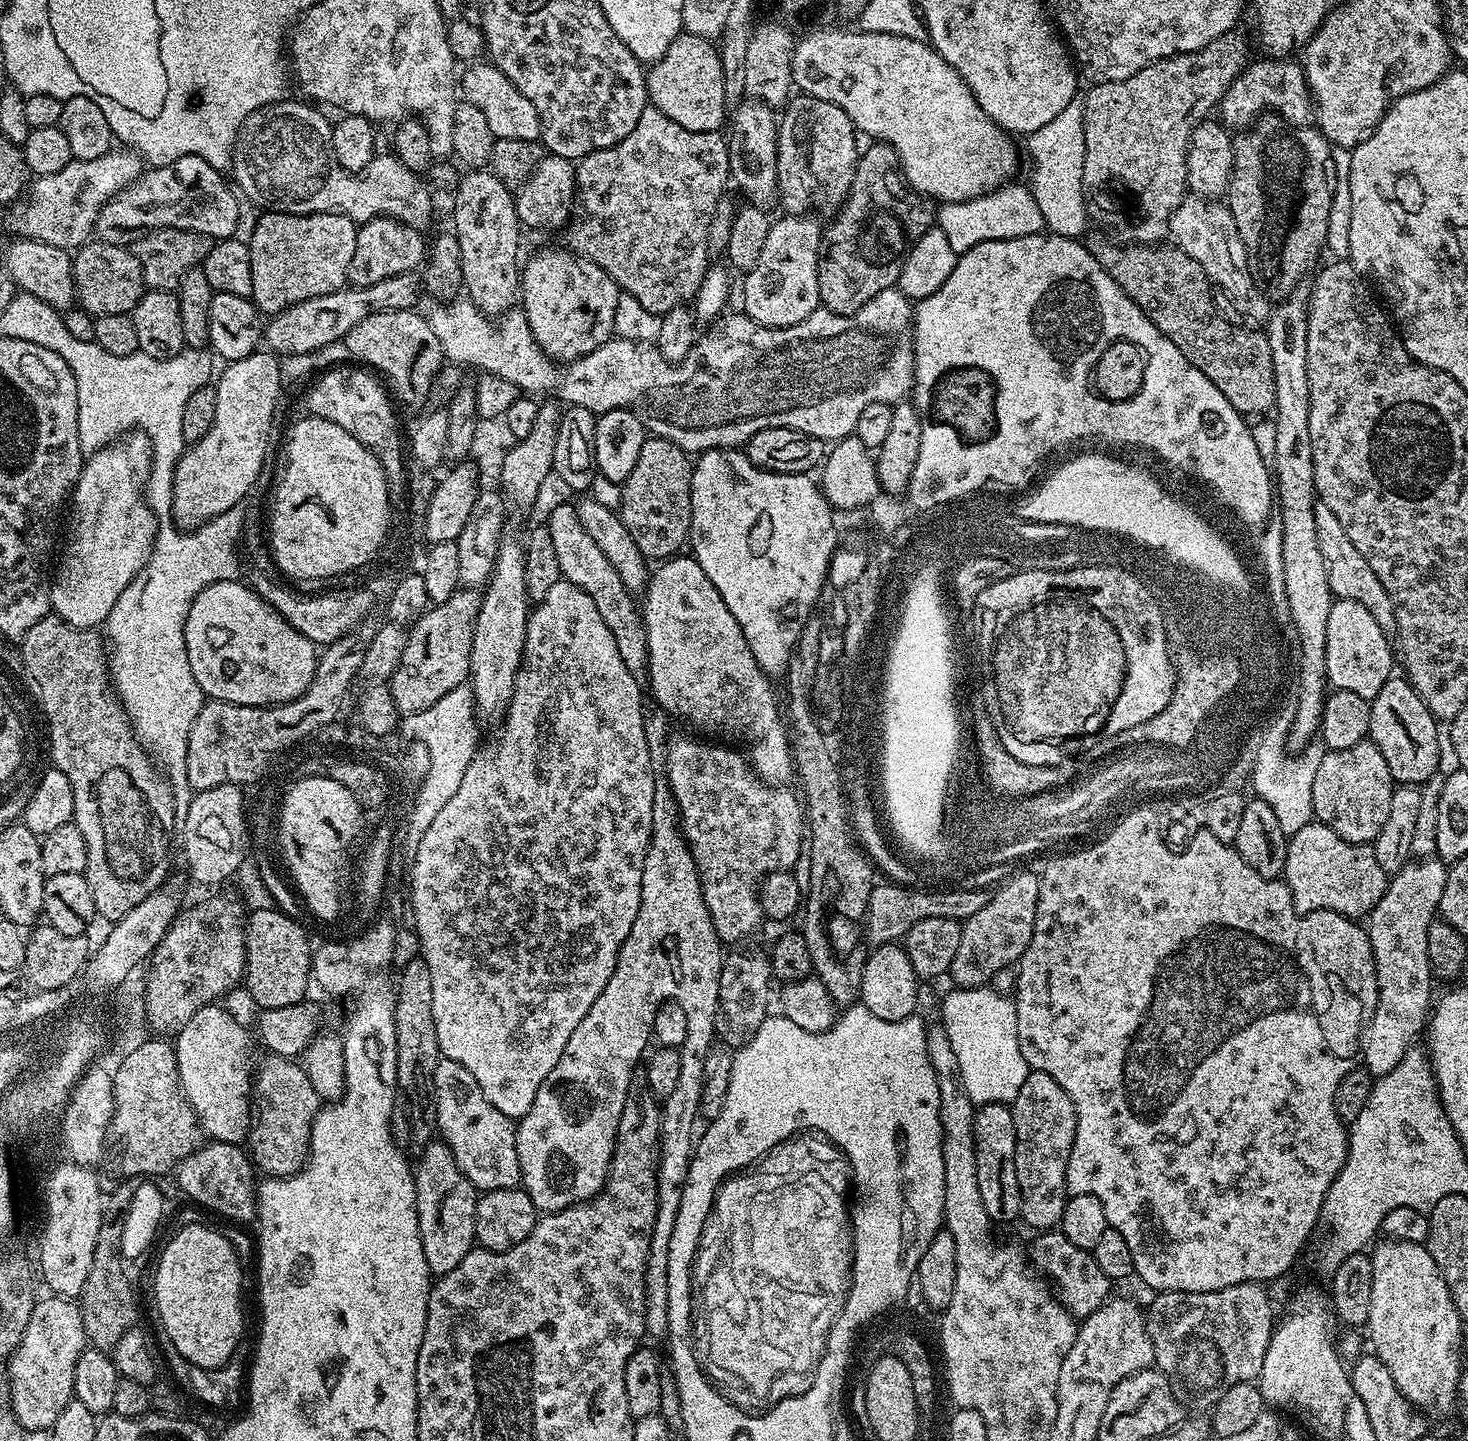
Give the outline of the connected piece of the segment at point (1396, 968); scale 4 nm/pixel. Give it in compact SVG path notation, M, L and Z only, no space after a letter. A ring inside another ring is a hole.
M1416 858L1404 865L1401 872L1395 873L1388 881L1386 894L1374 906L1374 910L1366 917L1366 931L1370 938L1372 957L1376 967L1376 981L1378 982L1378 998L1376 1006L1367 1017L1364 1031L1360 1037L1359 1055L1362 1057L1363 1067L1374 1078L1390 1074L1398 1062L1408 1053L1409 1048L1417 1043L1416 1035L1421 1035L1425 1029L1426 1019L1430 1014L1430 1005L1434 1000L1432 984L1434 977L1430 958L1426 954L1426 930L1430 930L1430 922L1437 919L1442 890L1446 886L1448 865L1439 858Z

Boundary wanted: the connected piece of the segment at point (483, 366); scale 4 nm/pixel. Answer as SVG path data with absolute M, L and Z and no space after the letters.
M898 287L887 288L879 292L870 302L863 304L854 314L843 316L842 314L834 314L830 309L823 306L814 310L814 314L810 314L810 318L805 320L797 320L789 323L787 326L769 326L767 323L752 320L749 316L737 314L737 316L725 315L723 319L715 325L709 336L704 336L695 341L692 349L686 354L683 361L680 363L669 363L663 357L660 349L648 342L637 342L634 340L621 340L613 338L606 341L602 346L598 346L593 352L587 352L581 356L579 360L574 360L565 363L563 366L558 366L557 361L538 346L538 342L534 338L534 334L530 330L530 322L526 318L526 314L522 310L513 310L504 313L499 317L498 322L493 322L484 313L479 312L471 300L467 298L453 298L447 302L436 306L433 312L427 313L430 326L434 330L434 334L438 334L438 342L444 347L445 357L449 361L452 360L456 364L473 364L474 367L480 368L481 373L489 372L498 378L506 378L506 382L514 382L518 385L521 393L537 394L536 392L556 392L555 399L563 402L565 405L571 406L577 404L586 410L595 412L609 412L615 408L627 408L644 423L645 429L652 436L660 436L663 440L674 442L683 452L689 454L699 454L709 452L715 448L736 448L737 446L747 445L748 439L754 434L758 434L758 430L766 430L767 428L789 428L790 430L802 430L802 434L810 434L814 438L825 442L837 442L851 437L858 426L858 418L862 415L862 410L866 410L866 406L871 406L873 402L886 402L890 405L895 405L897 402L903 401L905 397L912 391L914 383L914 370L916 369L916 355L914 354L914 346L912 345L912 329L914 327L914 308L910 303L909 297L904 296Z

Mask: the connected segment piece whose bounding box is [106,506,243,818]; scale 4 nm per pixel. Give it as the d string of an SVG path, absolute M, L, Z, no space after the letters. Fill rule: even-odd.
M234 507L191 530L167 523L159 525L147 564L110 610L106 651L113 689L132 721L137 740L162 769L172 788L177 817L182 818L194 795L186 778L188 735L206 703L204 691L190 670L184 627L194 598L206 586L241 575L242 556L236 547L242 544L243 510Z

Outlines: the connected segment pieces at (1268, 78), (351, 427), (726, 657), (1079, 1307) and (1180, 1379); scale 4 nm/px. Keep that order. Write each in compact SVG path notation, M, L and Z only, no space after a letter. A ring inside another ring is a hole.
M1292 58L1253 59L1220 99L1218 116L1225 128L1244 130L1261 114L1271 110L1281 116L1293 129L1311 128L1316 124L1316 110L1312 102L1312 92L1304 77L1304 65Z
M360 366L352 367L356 368L332 368L329 372L322 373L308 388L307 411L326 422L342 426L346 434L358 438L362 446L370 449L384 471L389 505L396 507L397 504L401 510L407 509L409 469L404 466L406 440L404 436L400 437L400 424L396 421L395 410L392 409L393 397L371 371Z
M677 554L657 568L642 593L648 643L646 684L652 687L657 705L669 717L677 716L705 732L705 737L743 746L757 776L767 784L787 785L794 776L790 732L782 708L780 712L776 705L773 681L750 654L742 626L691 555Z
M1044 1230L1040 1237L1027 1249L1026 1255L1035 1271L1048 1281L1055 1297L1071 1316L1088 1317L1113 1295L1114 1282L1102 1274L1098 1262L1094 1262L1091 1251L1074 1246L1070 1238L1059 1230ZM1052 1231L1052 1232L1048 1232Z
M1263 1283L1226 1286L1213 1292L1161 1292L1146 1308L1156 1371L1168 1377L1185 1409L1211 1409L1230 1386L1252 1382L1262 1370L1274 1316Z

